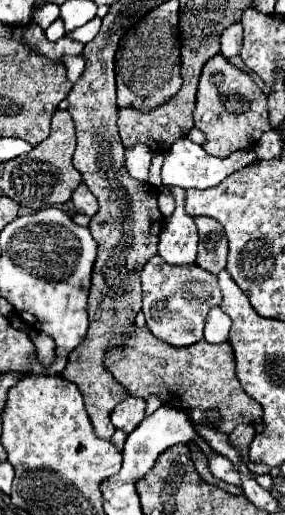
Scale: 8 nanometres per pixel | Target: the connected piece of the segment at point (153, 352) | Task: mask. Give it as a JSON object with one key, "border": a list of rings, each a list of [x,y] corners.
{"border":[[[132,329],[124,349],[114,349],[106,355],[106,367],[114,373],[116,381],[122,383],[134,397],[158,395],[164,405],[184,411],[194,423],[206,423],[204,411],[214,407],[220,411],[218,431],[232,433],[238,423],[252,423],[260,431],[260,405],[252,403],[240,387],[234,371],[234,355],[230,343],[194,343],[192,347],[168,347],[160,343],[148,329]]]}

